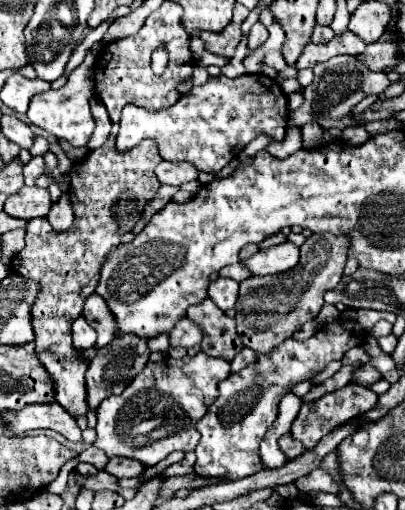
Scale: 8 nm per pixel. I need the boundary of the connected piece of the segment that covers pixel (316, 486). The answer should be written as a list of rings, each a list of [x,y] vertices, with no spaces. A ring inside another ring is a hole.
[[[314,469],[308,475],[300,477],[296,481],[296,487],[300,491],[306,491],[306,493],[308,491],[326,491],[326,493],[336,493],[338,491],[336,481],[326,471],[322,471],[322,469]]]

